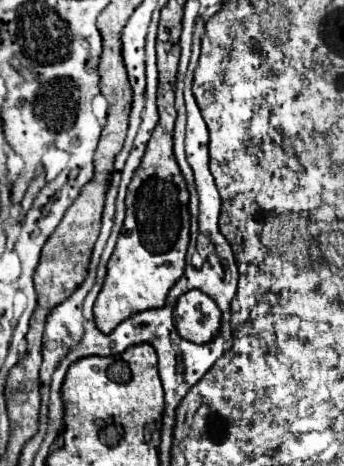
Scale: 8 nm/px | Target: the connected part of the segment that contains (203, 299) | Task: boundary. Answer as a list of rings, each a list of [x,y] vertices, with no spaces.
[[[192,289],[178,299],[178,305],[174,309],[174,321],[176,331],[182,339],[196,345],[206,345],[220,335],[222,313],[212,297],[198,289]]]

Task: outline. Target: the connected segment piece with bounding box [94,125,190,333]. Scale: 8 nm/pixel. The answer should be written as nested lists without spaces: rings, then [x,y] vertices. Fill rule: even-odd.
[[[156,125],[146,155],[128,185],[126,221],[108,261],[106,283],[94,305],[96,327],[102,333],[112,333],[122,321],[140,311],[164,307],[168,291],[184,275],[190,213],[186,181],[172,153],[172,129],[174,125]]]

